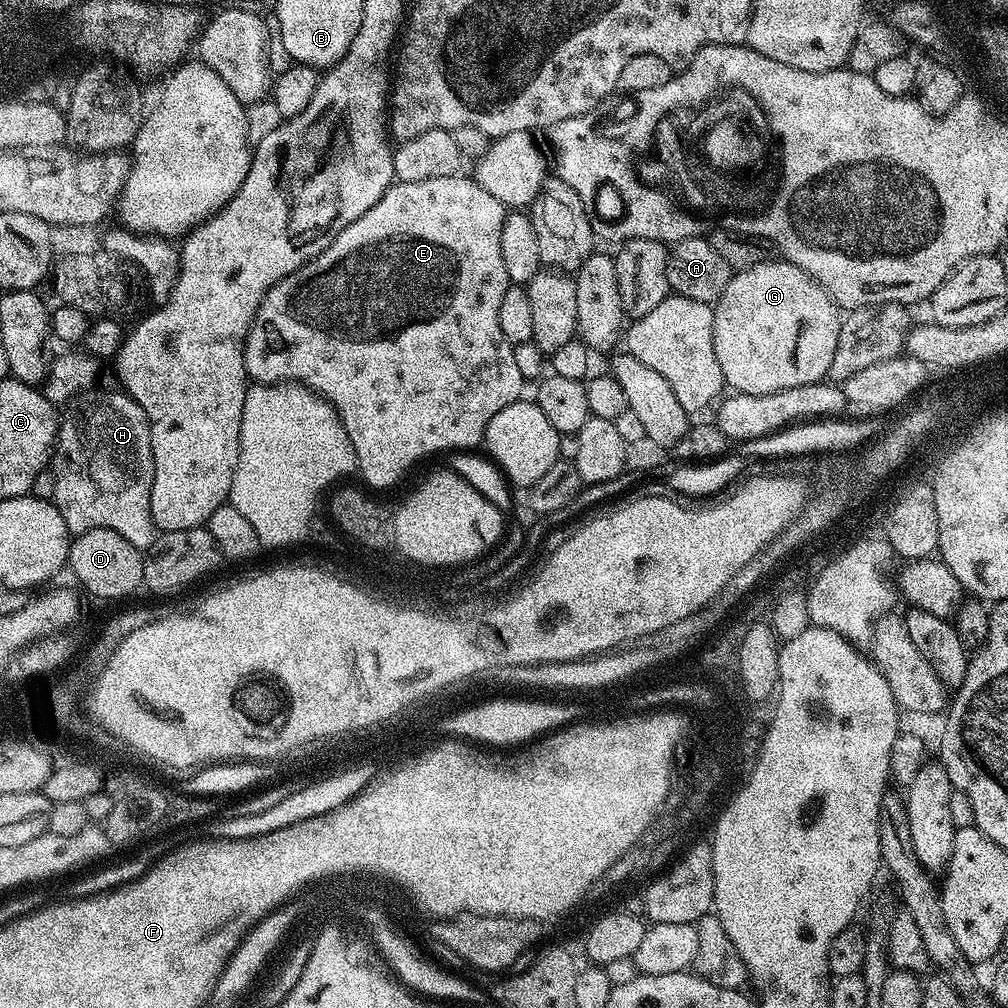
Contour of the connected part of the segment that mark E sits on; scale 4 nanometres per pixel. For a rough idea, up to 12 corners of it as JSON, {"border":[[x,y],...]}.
{"border":[[393,182],[256,311],[249,381],[372,490],[525,395],[506,205]]}

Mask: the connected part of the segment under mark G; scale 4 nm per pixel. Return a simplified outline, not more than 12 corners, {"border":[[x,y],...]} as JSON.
{"border":[[783,258],[716,300],[733,393],[819,384],[841,309]]}

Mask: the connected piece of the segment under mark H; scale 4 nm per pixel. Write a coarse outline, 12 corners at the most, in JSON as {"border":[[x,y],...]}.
{"border":[[89,390],[50,471],[69,533],[147,550],[154,454],[142,406]]}

